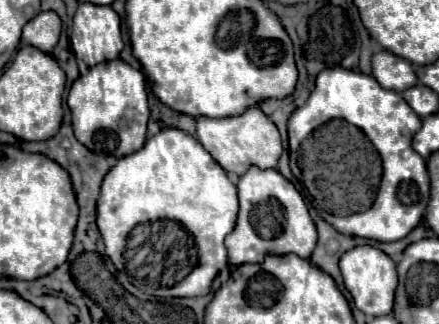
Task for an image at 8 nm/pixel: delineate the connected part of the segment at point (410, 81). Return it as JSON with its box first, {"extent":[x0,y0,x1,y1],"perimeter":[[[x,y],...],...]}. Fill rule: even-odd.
{"extent":[373,50,417,92],"perimeter":[[[385,50],[373,56],[373,76],[383,88],[395,92],[403,92],[405,88],[417,84],[417,76],[411,62]]]}

